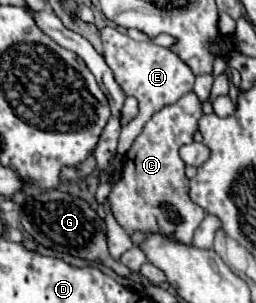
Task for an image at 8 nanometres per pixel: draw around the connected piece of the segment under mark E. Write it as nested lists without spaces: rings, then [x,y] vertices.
[[[111,26],[103,28],[101,38],[103,38],[103,58],[105,58],[107,66],[113,70],[115,80],[119,82],[125,96],[133,96],[139,102],[137,118],[133,122],[129,122],[127,126],[123,126],[119,136],[116,153],[124,156],[129,150],[129,146],[133,144],[133,140],[141,134],[147,120],[155,112],[159,112],[163,106],[175,104],[183,94],[193,90],[195,74],[169,48],[157,46],[153,42],[131,40],[127,34],[119,32],[117,28],[111,28]]]

